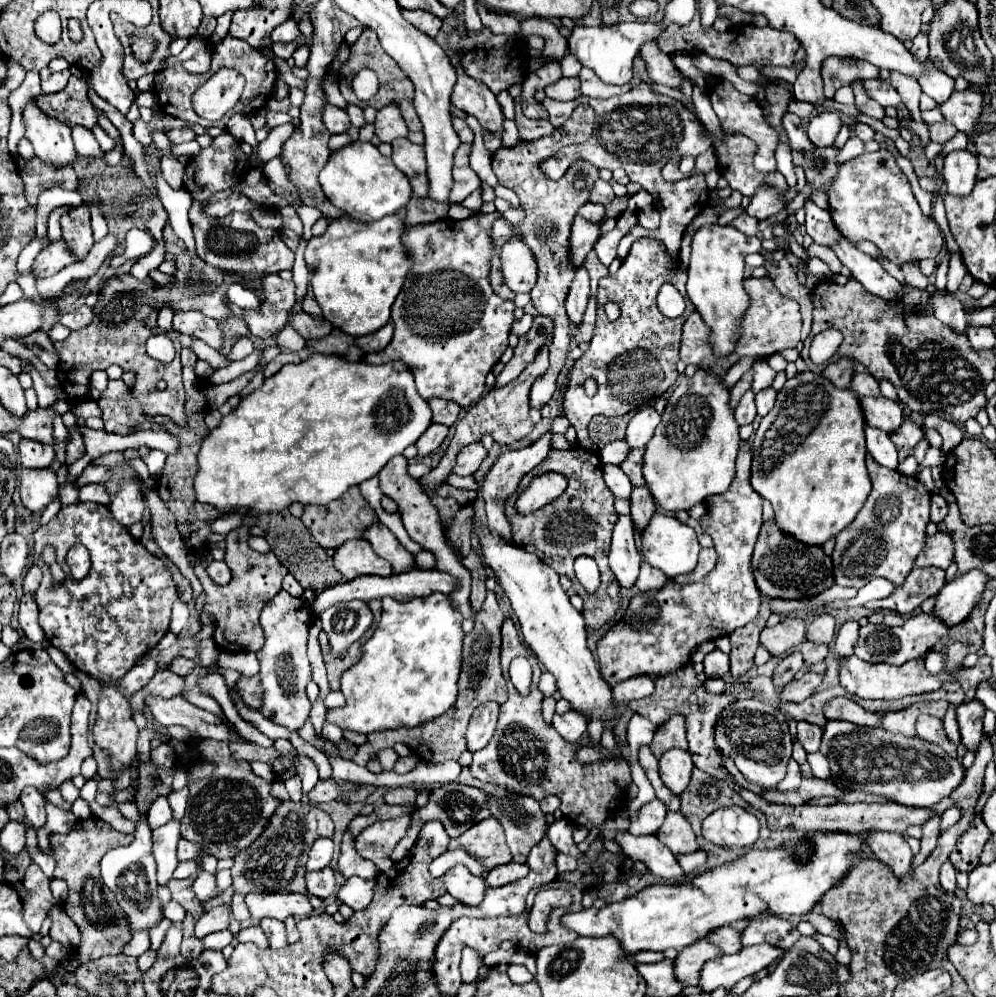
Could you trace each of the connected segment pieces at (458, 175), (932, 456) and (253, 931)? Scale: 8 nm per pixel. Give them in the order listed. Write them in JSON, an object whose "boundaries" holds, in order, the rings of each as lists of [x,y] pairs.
{"boundaries":[[[[461,144],[455,152],[455,166],[453,166],[453,180],[455,186],[451,190],[451,200],[453,202],[463,202],[473,190],[479,188],[481,180],[479,176],[471,170],[469,166],[469,156],[471,156],[471,146],[469,144]]],[[[931,446],[927,451],[924,461],[918,465],[916,476],[927,466],[935,467],[945,463],[945,453],[942,449]]],[[[249,924],[249,926],[245,926],[245,928],[237,934],[237,942],[253,942],[253,944],[257,944],[259,948],[267,948],[267,946],[269,946],[269,942],[267,942],[267,938],[265,938],[265,934],[263,934],[263,930],[261,930],[259,924]]]]}

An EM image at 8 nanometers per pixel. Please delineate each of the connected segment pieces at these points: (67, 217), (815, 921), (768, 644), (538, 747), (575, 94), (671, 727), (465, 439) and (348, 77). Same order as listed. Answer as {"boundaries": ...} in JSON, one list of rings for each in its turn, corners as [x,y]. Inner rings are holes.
{"boundaries":[[[[85,204],[71,208],[61,216],[61,228],[63,228],[63,238],[69,246],[71,256],[79,262],[83,256],[89,254],[91,246],[95,244],[93,232],[91,232],[91,218],[89,218],[89,208]]],[[[811,911],[805,916],[791,915],[788,917],[788,920],[795,927],[802,921],[809,921],[816,928],[817,932],[823,935],[832,936],[837,940],[843,938],[843,927],[841,926],[841,923],[831,920],[819,912]]],[[[783,618],[777,626],[761,632],[761,644],[771,652],[771,656],[781,656],[805,642],[805,630],[807,624],[803,618]]],[[[507,618],[501,626],[501,668],[507,680],[509,700],[499,708],[499,720],[491,742],[483,750],[473,754],[473,760],[469,764],[471,776],[481,782],[503,786],[511,794],[531,796],[535,800],[555,794],[563,802],[563,816],[575,826],[591,828],[603,824],[607,818],[613,818],[616,813],[615,808],[621,806],[622,800],[626,801],[624,794],[627,786],[632,782],[628,761],[621,755],[621,758],[615,760],[583,764],[577,760],[575,752],[583,746],[593,746],[589,732],[585,732],[573,744],[567,742],[551,724],[543,720],[541,716],[543,694],[537,688],[541,666],[539,660],[533,656],[533,652],[523,644],[511,618]],[[517,656],[529,658],[533,666],[533,686],[529,696],[521,696],[509,680],[509,664]]],[[[561,78],[559,82],[551,84],[549,86],[549,92],[547,92],[549,98],[553,100],[575,100],[581,96],[581,90],[579,90],[579,78]]],[[[673,716],[667,724],[659,726],[655,732],[655,738],[651,742],[651,750],[657,758],[661,758],[663,752],[671,748],[683,748],[687,750],[687,740],[685,740],[685,718],[683,716]]],[[[545,344],[545,346],[541,348],[541,352],[537,354],[535,362],[533,362],[531,366],[527,366],[527,370],[523,370],[523,374],[521,374],[515,382],[509,382],[507,386],[497,388],[497,390],[489,390],[475,406],[471,406],[471,408],[467,410],[467,414],[457,422],[455,436],[453,436],[453,440],[451,440],[451,444],[449,444],[445,456],[443,456],[441,462],[437,464],[437,468],[433,468],[429,474],[425,474],[425,476],[421,478],[419,484],[421,484],[425,490],[435,490],[435,488],[439,488],[441,484],[445,484],[447,478],[449,478],[449,474],[453,472],[455,458],[457,458],[459,450],[461,450],[463,446],[467,446],[467,444],[479,442],[485,432],[491,434],[493,440],[497,440],[499,444],[507,446],[507,444],[513,444],[513,442],[525,438],[525,436],[533,430],[533,422],[531,422],[531,418],[529,418],[529,392],[531,392],[531,386],[533,386],[535,378],[539,378],[539,376],[543,376],[543,374],[547,372],[547,366],[549,366],[547,354],[549,354],[549,346]]],[[[365,28],[363,34],[359,36],[359,40],[357,40],[349,50],[351,50],[351,52],[349,52],[349,60],[347,60],[347,62],[341,66],[341,70],[339,70],[339,90],[341,90],[343,98],[345,98],[349,104],[355,104],[355,106],[359,106],[359,108],[373,106],[373,108],[377,108],[377,110],[383,108],[383,106],[387,106],[387,104],[391,104],[391,102],[395,102],[395,104],[399,106],[399,110],[401,110],[401,114],[403,114],[403,118],[405,118],[409,130],[411,130],[411,132],[421,132],[421,120],[419,120],[419,116],[417,116],[417,112],[415,112],[415,106],[413,106],[413,92],[415,92],[413,82],[407,78],[407,74],[403,74],[403,70],[397,66],[397,62],[379,46],[377,34],[375,34],[373,30],[369,30],[369,28]],[[361,68],[371,68],[371,70],[377,74],[379,82],[381,82],[379,92],[377,92],[369,102],[361,102],[361,100],[353,94],[353,90],[351,90],[351,80],[353,80],[353,76],[355,76]]]]}

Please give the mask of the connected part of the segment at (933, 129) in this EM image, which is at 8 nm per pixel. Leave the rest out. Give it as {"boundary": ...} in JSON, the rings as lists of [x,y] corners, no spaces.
{"boundary":[[[943,120],[939,124],[929,124],[929,140],[935,140],[939,144],[951,140],[955,134],[957,134],[955,126],[951,122],[947,122],[947,120]]]}

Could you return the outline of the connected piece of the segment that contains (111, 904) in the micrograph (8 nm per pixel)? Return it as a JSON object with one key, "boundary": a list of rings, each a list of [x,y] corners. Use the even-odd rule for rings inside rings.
{"boundary":[[[91,816],[85,820],[77,820],[69,834],[49,836],[49,844],[53,850],[53,858],[57,860],[55,878],[65,880],[69,886],[69,896],[63,902],[63,910],[81,930],[81,944],[77,950],[79,962],[85,964],[89,960],[97,960],[107,954],[119,954],[123,946],[131,940],[131,930],[129,924],[123,922],[115,896],[109,890],[101,890],[99,860],[107,850],[131,844],[131,834],[117,832],[111,824]]]}

